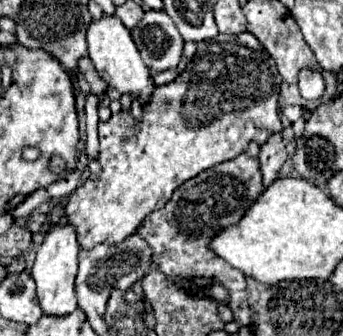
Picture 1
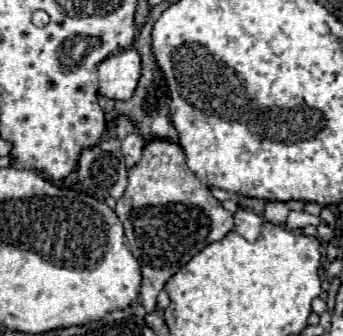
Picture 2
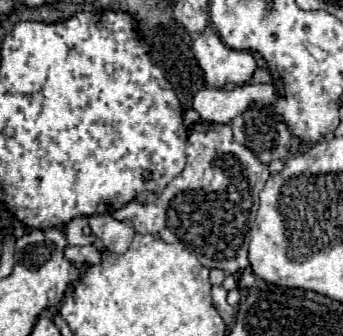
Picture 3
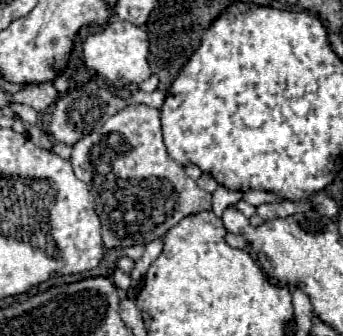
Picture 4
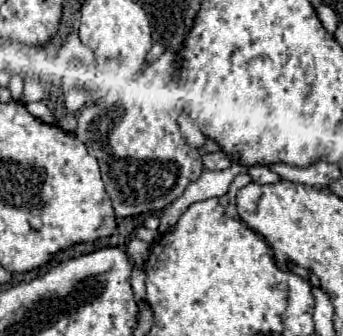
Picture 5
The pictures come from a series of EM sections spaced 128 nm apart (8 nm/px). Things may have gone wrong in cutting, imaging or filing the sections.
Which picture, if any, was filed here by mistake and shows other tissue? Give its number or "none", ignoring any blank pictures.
1

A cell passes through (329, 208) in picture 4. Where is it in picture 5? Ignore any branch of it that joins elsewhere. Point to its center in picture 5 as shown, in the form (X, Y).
(322, 175)

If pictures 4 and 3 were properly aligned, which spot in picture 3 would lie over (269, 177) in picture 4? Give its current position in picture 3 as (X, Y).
(77, 199)

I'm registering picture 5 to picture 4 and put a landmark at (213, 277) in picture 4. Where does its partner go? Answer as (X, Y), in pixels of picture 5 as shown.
(224, 252)

